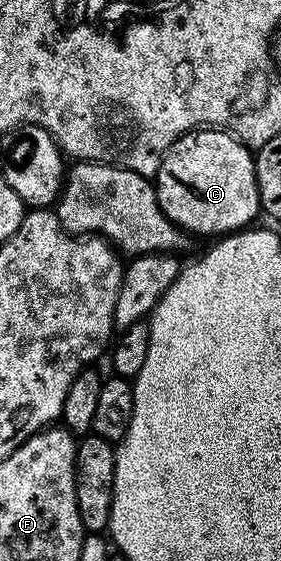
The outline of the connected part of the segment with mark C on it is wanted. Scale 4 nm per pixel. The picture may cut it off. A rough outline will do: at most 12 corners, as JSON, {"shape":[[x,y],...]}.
{"shape":[[195,130],[162,159],[164,214],[221,238],[260,216],[254,156]]}

